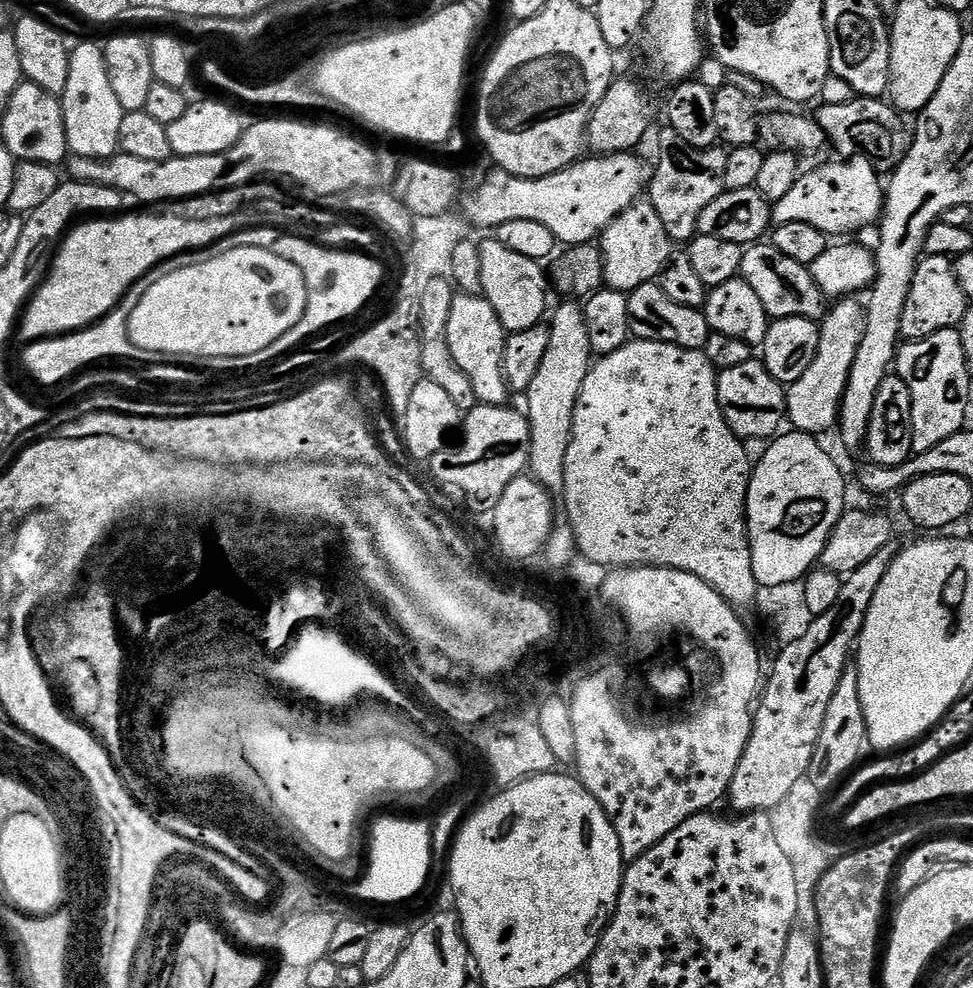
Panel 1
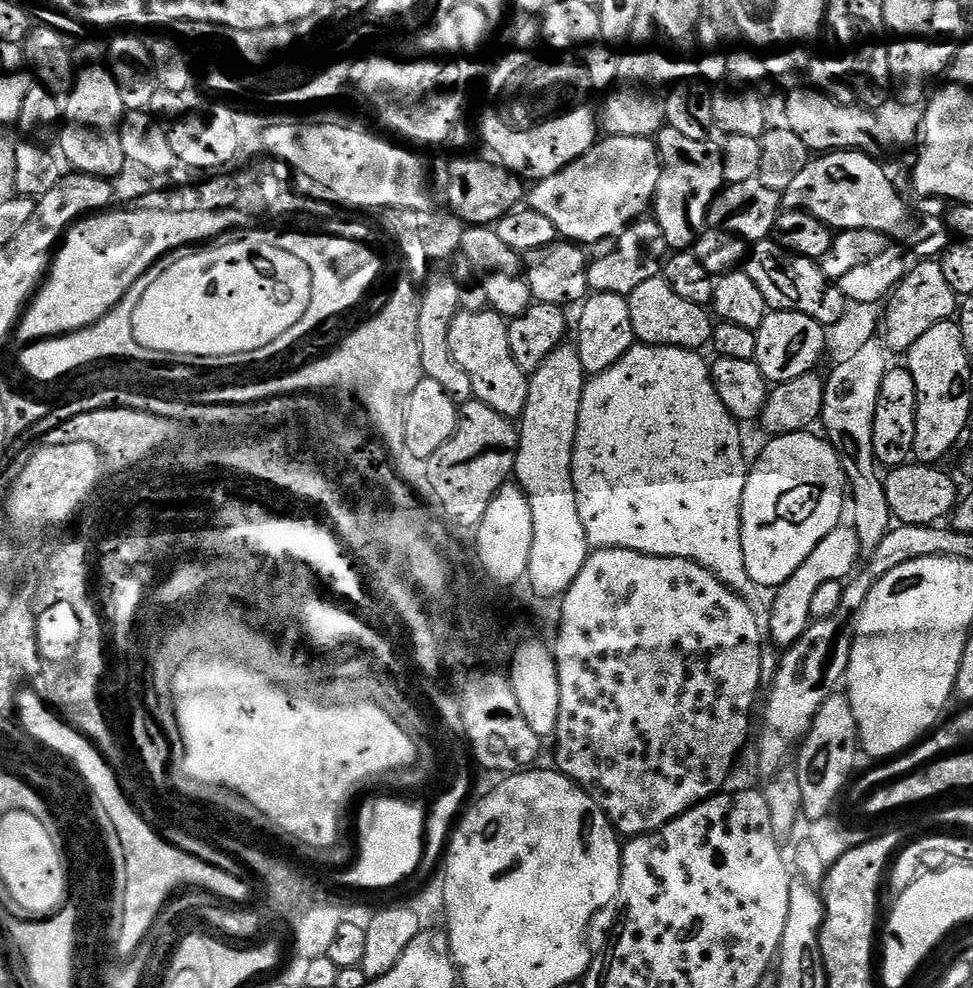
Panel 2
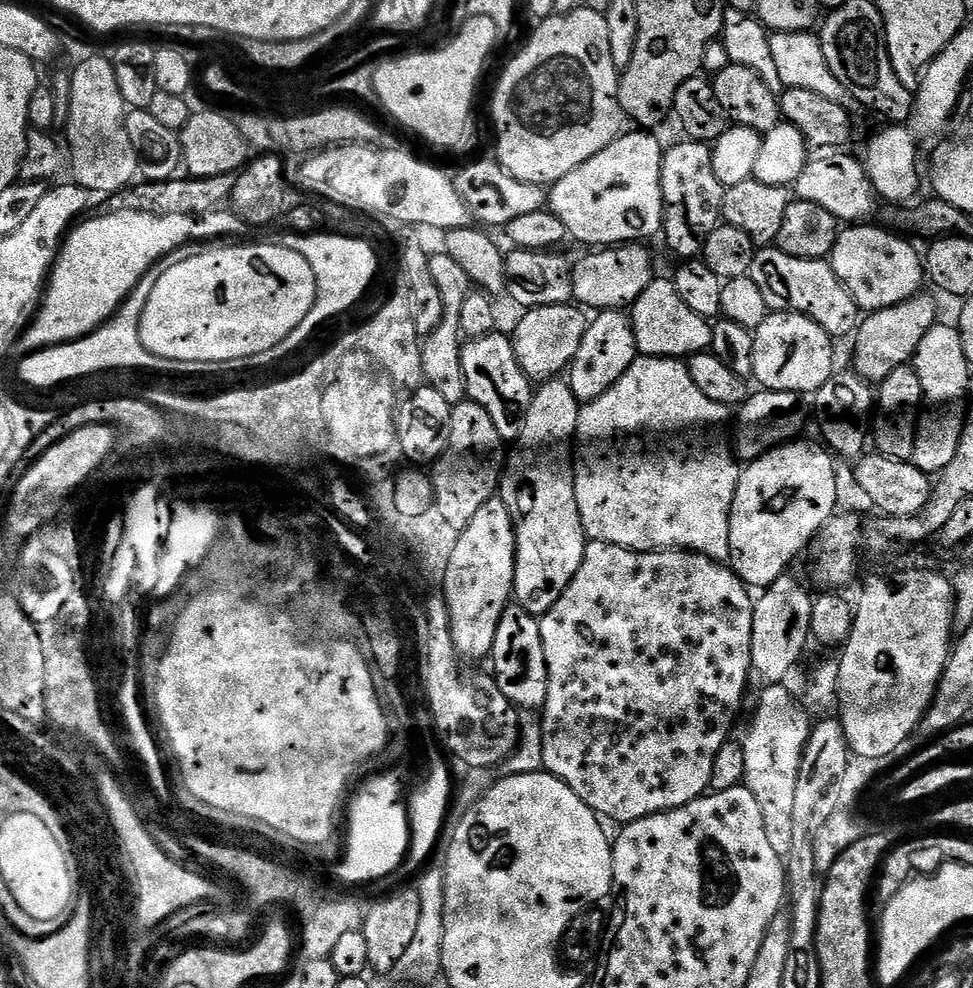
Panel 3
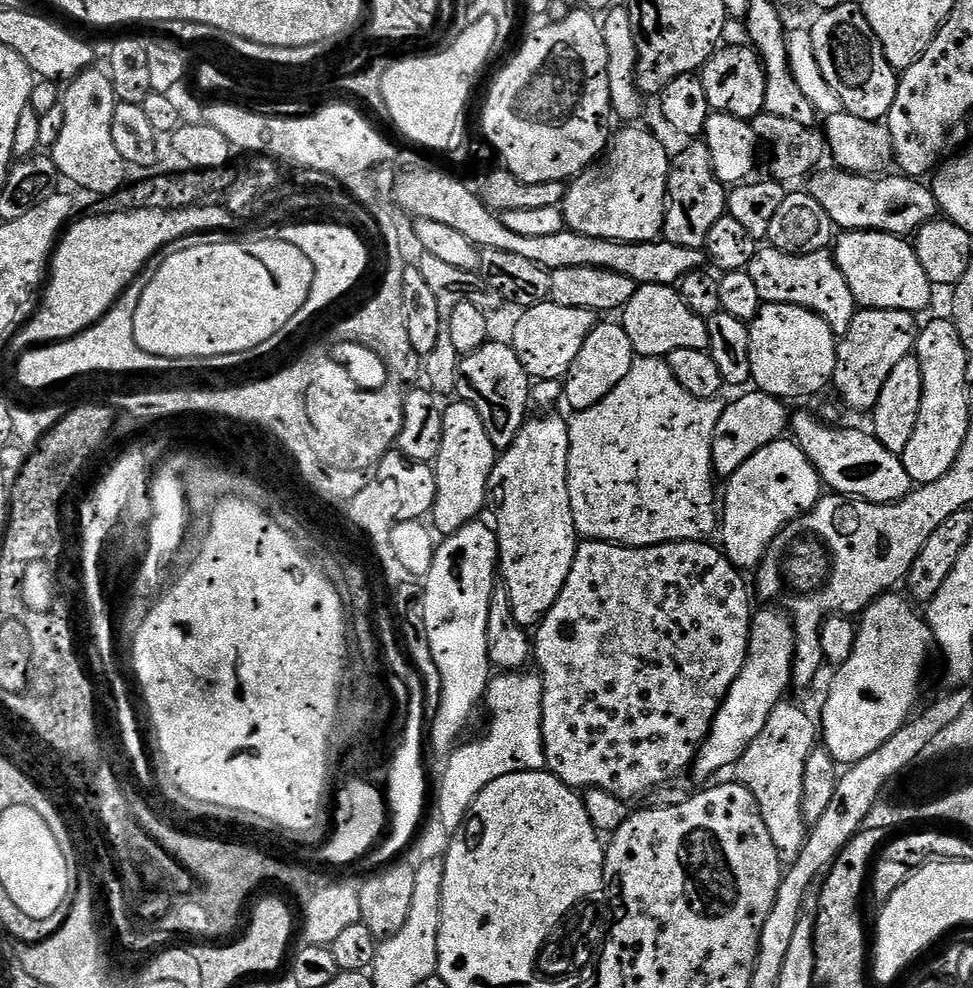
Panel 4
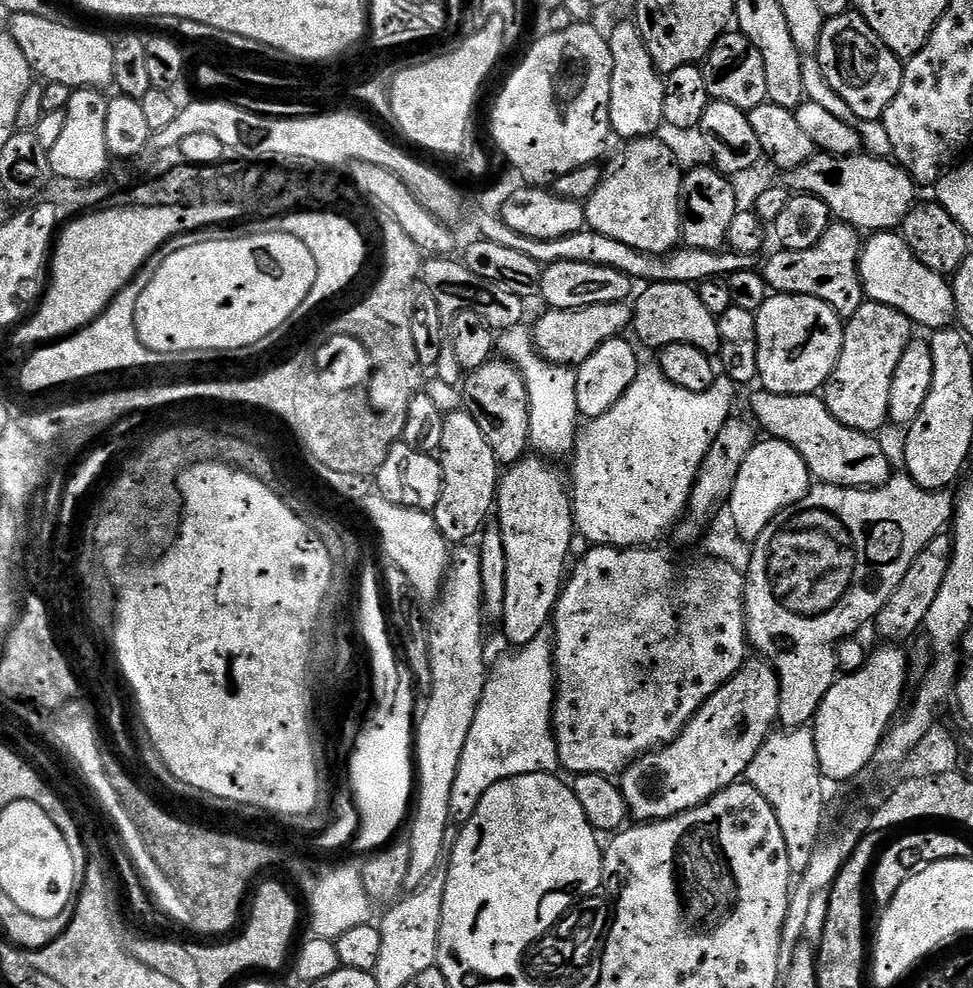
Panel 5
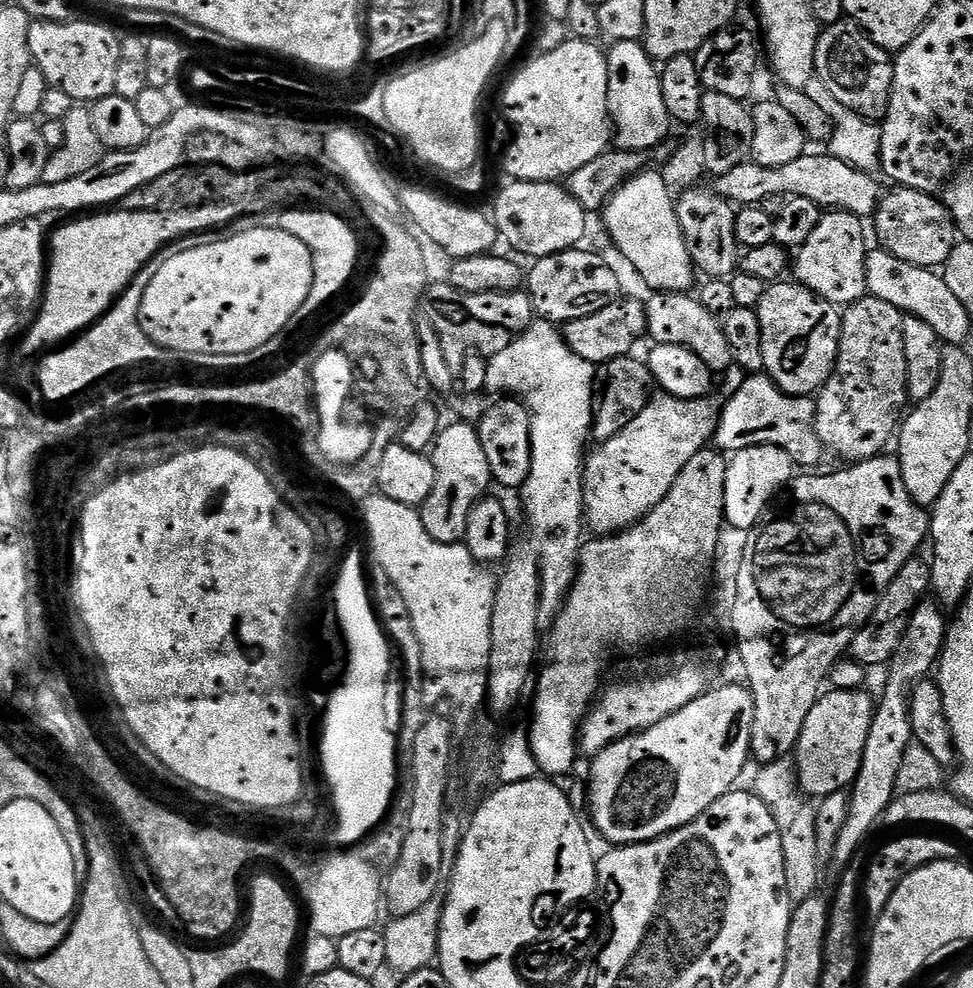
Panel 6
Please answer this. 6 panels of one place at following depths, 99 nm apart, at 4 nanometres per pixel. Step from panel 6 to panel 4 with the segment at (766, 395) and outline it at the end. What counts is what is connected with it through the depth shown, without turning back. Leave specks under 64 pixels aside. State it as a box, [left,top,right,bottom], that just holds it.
[790,412,914,504]

